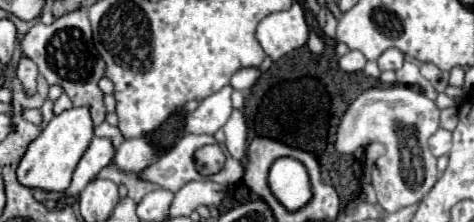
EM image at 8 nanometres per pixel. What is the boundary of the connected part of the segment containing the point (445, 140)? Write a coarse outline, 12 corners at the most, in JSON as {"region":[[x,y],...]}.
{"region":[[439,128],[429,146],[433,156],[449,154],[451,132]]}

